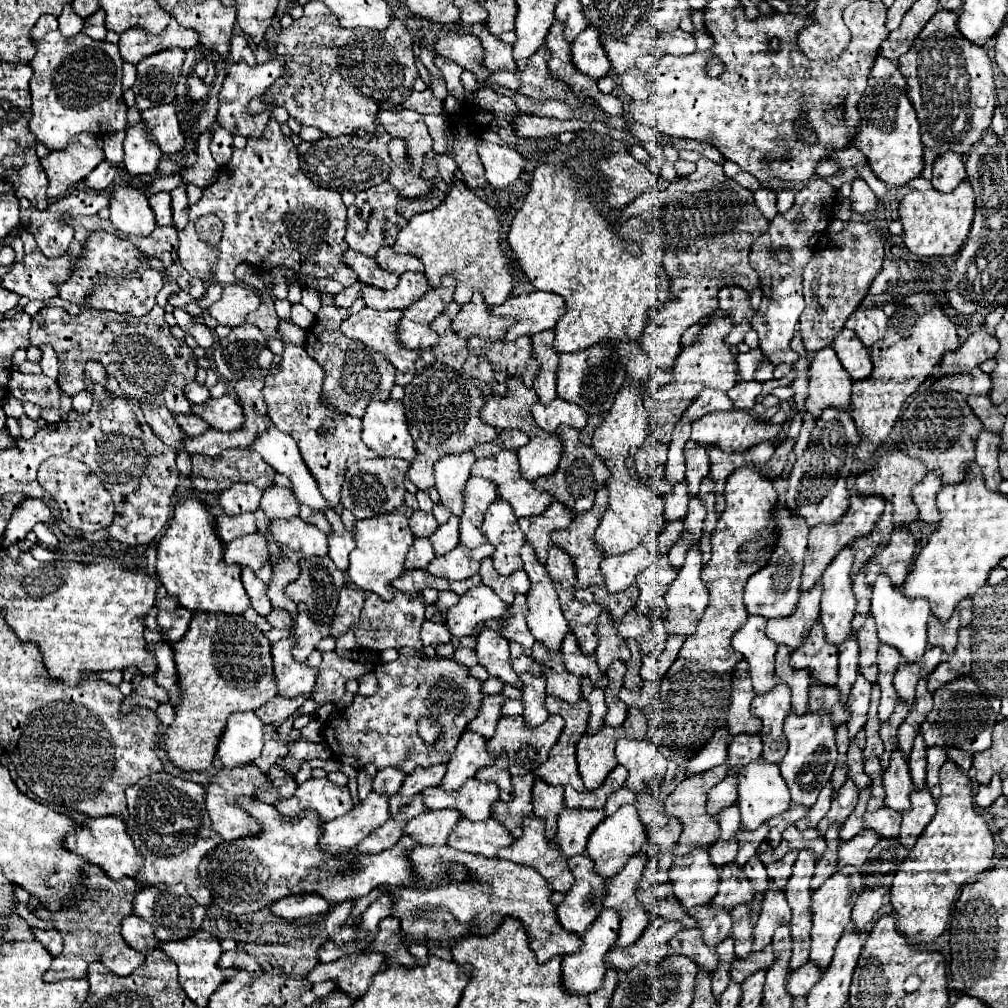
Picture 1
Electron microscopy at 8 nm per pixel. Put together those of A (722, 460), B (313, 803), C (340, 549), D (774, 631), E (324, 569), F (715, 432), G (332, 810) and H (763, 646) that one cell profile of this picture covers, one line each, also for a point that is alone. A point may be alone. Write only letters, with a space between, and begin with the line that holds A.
A
B G
C
D
E
F
H

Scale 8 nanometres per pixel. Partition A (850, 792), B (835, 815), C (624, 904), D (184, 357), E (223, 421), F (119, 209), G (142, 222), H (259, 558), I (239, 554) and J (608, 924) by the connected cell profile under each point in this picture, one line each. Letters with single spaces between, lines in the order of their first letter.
A B
C
D
E
F G
H I
J

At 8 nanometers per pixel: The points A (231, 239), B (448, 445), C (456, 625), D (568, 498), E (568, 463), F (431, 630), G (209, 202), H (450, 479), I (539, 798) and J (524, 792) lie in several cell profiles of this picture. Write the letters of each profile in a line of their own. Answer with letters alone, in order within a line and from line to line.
A G
B
C
D E
F
H
I
J

